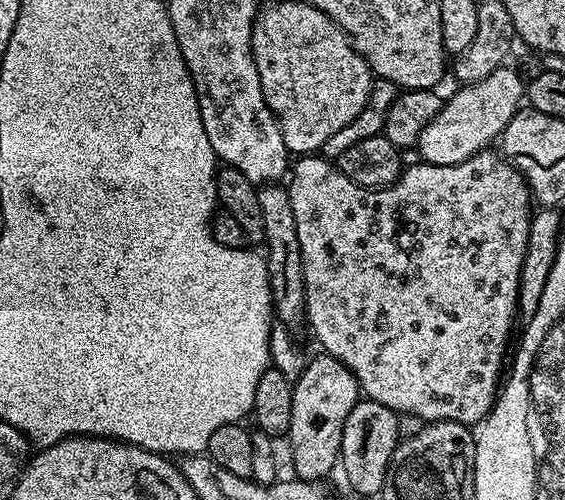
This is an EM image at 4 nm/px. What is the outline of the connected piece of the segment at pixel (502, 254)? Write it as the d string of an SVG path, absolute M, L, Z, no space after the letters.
M486 149L472 155L459 165L431 165L417 161L414 167L406 166L400 179L390 187L360 187L351 181L330 160L317 153L300 156L292 164L287 186L291 197L291 213L295 213L295 233L299 233L299 253L303 257L303 285L305 286L305 318L321 342L320 350L335 357L357 379L361 395L379 405L396 411L398 415L423 417L426 423L463 423L476 425L489 415L499 394L501 370L506 370L505 346L513 331L513 318L518 318L517 294L519 273L527 253L527 237L531 220L531 192L528 183L517 168L500 154Z

